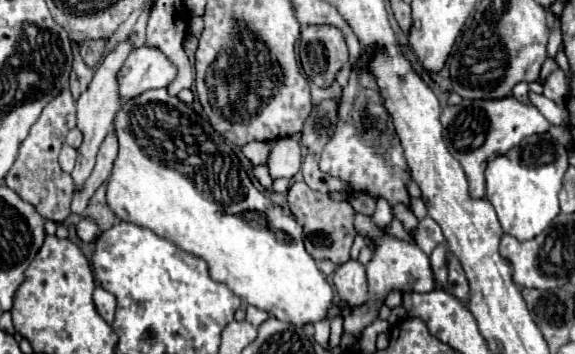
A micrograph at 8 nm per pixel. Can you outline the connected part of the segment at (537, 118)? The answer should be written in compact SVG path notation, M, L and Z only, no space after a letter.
M514 97L498 99L498 101L468 101L464 99L456 107L446 107L442 111L442 127L444 127L444 143L454 159L460 161L468 185L470 195L474 199L484 199L484 169L486 165L500 155L506 155L512 147L516 147L524 137L546 133L550 123L544 119L544 115L532 107L524 105Z

